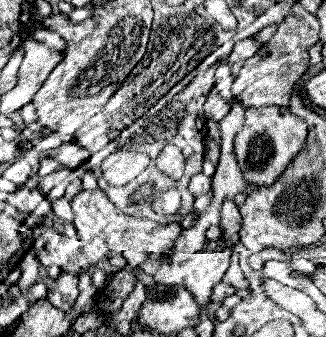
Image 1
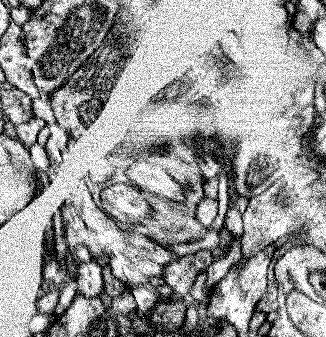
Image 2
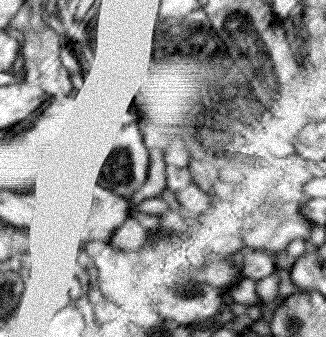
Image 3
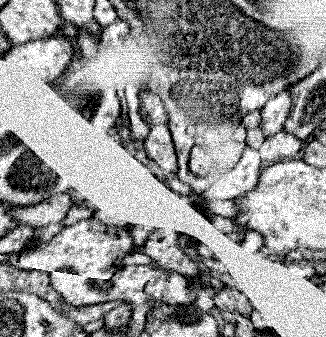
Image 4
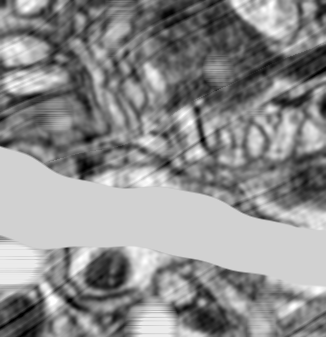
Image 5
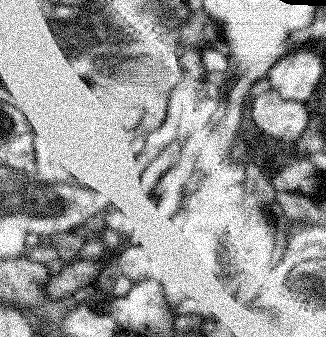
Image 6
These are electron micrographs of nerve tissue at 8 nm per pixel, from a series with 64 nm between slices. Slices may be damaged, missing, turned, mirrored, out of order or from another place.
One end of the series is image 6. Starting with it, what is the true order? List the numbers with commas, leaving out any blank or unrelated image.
6, 5, 4, 3, 2, 1

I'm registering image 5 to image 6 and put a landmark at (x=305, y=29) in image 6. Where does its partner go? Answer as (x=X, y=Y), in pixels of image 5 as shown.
(x=23, y=15)

